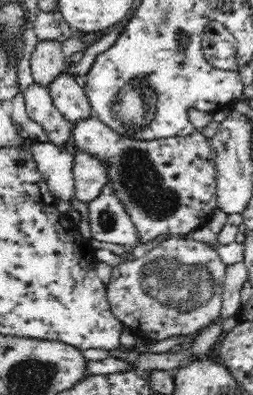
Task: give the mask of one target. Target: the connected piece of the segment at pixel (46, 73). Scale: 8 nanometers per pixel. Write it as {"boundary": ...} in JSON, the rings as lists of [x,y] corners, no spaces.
{"boundary":[[[38,40],[30,57],[30,69],[34,82],[49,86],[54,78],[65,70],[66,62],[67,57],[61,49],[61,41]]]}

